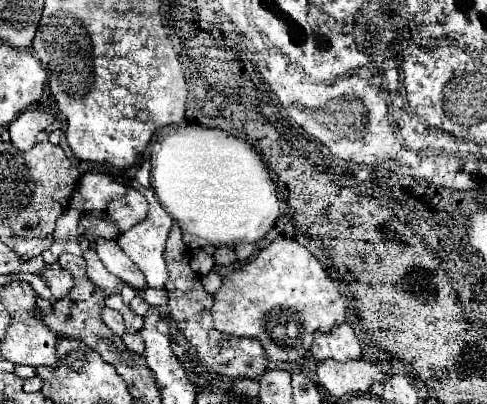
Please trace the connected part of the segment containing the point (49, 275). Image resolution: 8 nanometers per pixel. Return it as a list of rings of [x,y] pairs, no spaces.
[[[44,268],[42,272],[40,272],[40,276],[42,276],[42,280],[48,284],[48,288],[52,290],[52,296],[54,298],[62,298],[62,296],[66,296],[68,292],[70,292],[70,288],[72,288],[72,276],[68,274],[68,270],[64,270],[64,268],[58,268],[58,270],[52,270],[52,268]]]

